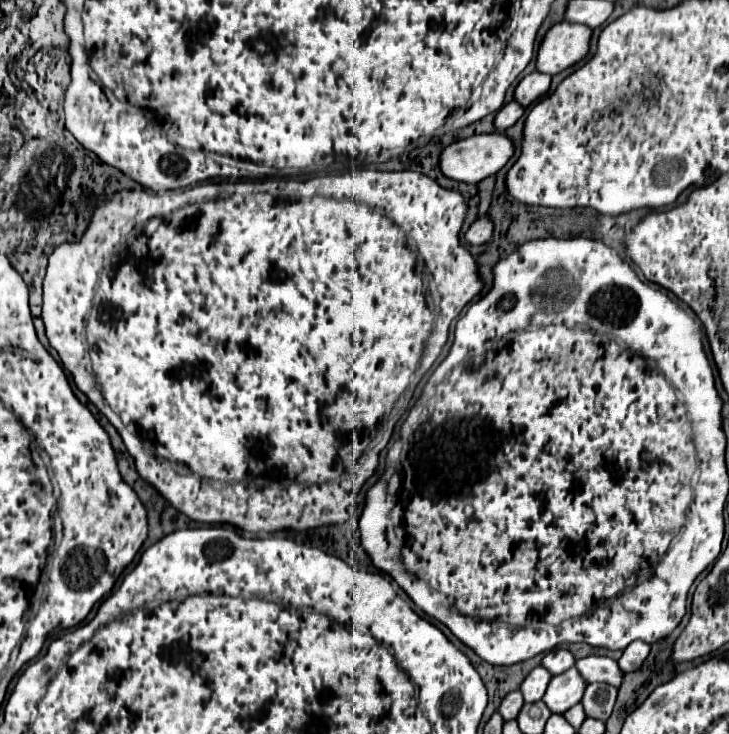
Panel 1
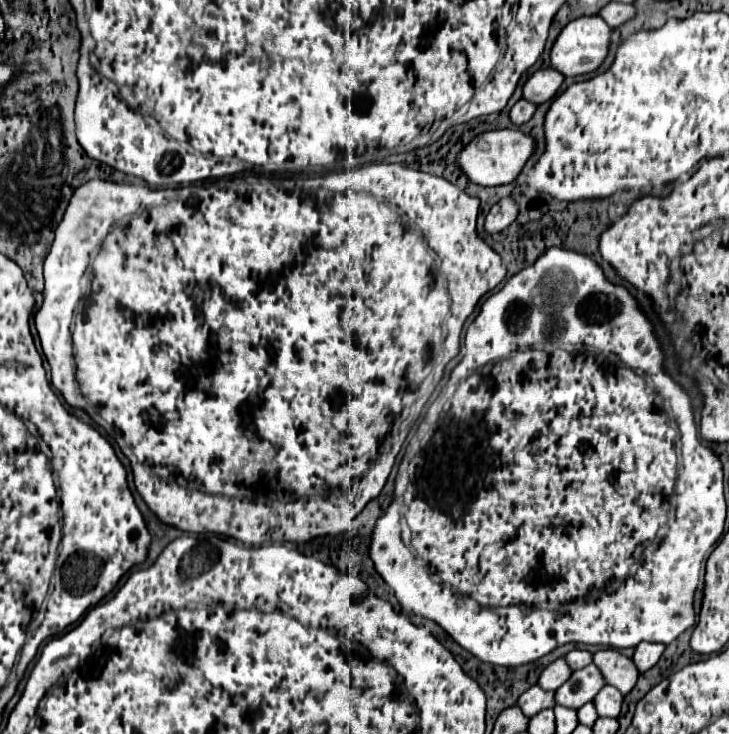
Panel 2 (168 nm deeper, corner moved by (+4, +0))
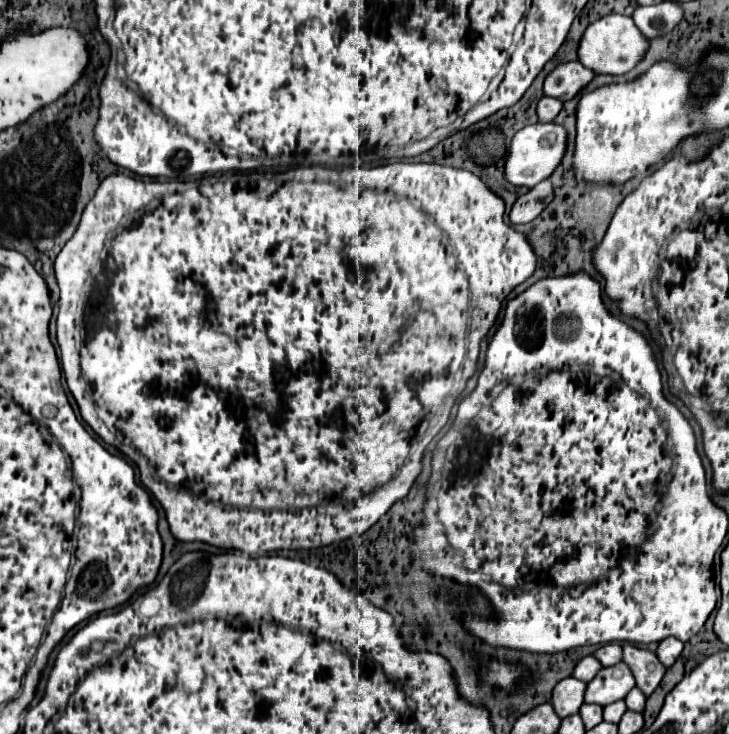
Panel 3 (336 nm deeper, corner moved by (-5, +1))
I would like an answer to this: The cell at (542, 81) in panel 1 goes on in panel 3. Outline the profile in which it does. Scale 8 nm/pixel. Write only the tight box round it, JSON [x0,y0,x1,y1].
[544,61,594,101]

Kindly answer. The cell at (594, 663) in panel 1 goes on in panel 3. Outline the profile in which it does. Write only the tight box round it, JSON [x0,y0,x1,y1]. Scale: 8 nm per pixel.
[622,645,666,697]

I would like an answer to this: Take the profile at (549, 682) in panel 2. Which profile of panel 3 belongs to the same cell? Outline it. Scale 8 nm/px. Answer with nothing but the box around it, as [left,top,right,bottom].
[572,655,602,683]

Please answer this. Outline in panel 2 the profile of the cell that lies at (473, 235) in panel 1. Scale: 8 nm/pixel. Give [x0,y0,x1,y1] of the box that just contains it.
[485,196,519,234]

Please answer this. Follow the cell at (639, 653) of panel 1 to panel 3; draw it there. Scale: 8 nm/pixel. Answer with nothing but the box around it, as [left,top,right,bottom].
[656,637,684,667]

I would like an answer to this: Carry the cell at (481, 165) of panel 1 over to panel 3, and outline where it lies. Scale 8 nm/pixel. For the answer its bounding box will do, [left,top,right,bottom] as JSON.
[504,123,566,187]

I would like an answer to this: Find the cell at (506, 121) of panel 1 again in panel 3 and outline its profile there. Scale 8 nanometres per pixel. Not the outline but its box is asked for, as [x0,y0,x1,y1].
[536,97,562,123]

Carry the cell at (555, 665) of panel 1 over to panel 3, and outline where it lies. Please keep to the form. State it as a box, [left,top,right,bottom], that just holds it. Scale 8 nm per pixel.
[594,643,622,665]

